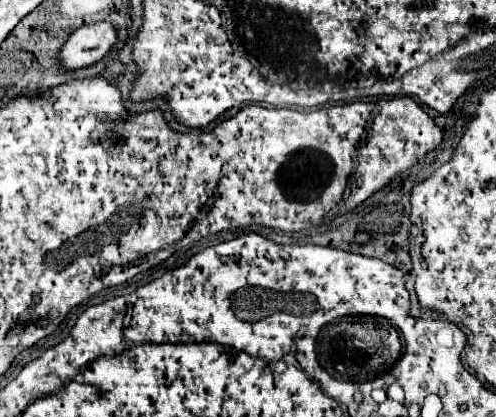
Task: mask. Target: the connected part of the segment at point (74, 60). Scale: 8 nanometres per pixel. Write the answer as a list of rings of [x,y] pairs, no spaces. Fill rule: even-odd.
[[[110,22],[84,24],[70,34],[60,50],[58,60],[66,68],[82,68],[102,60],[118,42],[118,28]]]

